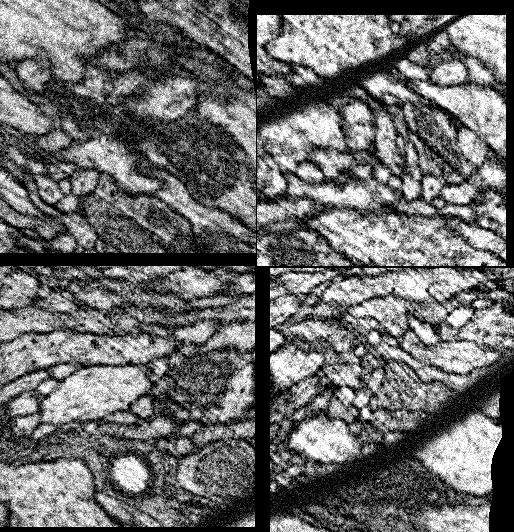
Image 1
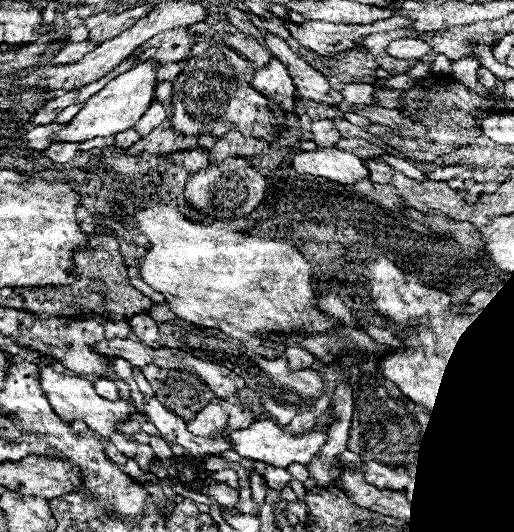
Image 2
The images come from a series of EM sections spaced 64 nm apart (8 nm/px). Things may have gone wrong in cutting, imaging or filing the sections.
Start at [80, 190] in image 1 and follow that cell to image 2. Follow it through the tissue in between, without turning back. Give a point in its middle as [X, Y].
[321, 471]

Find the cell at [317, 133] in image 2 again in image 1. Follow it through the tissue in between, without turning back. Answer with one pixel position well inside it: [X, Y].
[342, 403]

